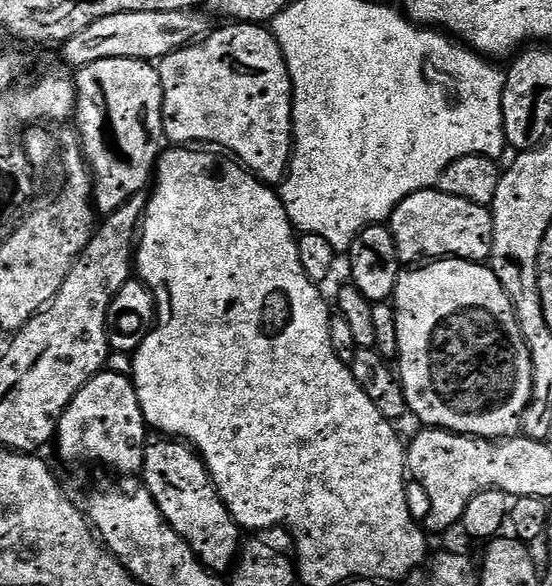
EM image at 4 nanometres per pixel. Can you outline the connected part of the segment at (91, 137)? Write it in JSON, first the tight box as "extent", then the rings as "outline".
{"extent":[72,59,164,215],"outline":[[[100,59],[77,70],[73,82],[75,98],[72,121],[94,178],[94,208],[102,215],[115,213],[125,201],[139,196],[151,184],[158,158],[164,152],[160,75],[157,68],[148,61]]]}

